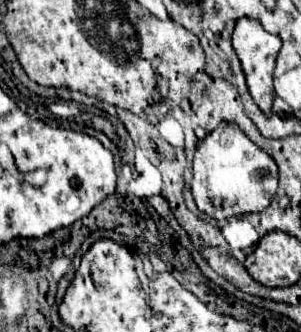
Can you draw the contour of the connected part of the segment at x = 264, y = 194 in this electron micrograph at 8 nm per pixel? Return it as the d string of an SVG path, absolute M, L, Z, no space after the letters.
M219 123L215 131L199 141L193 157L191 181L191 191L199 211L215 219L241 213L259 213L271 203L277 183L279 175L275 161L261 151L235 123Z

